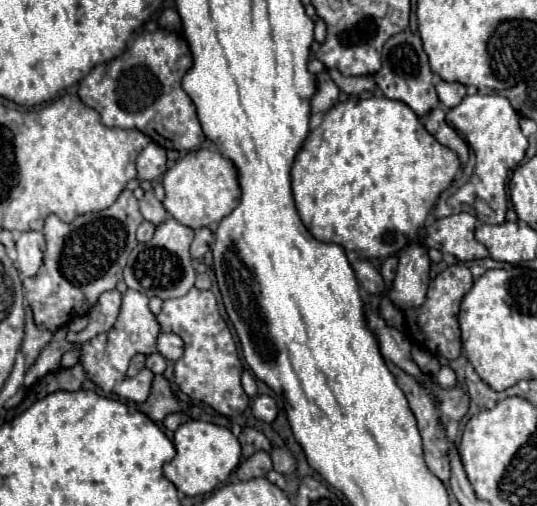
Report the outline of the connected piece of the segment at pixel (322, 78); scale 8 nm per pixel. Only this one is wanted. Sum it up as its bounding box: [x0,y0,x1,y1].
[311,69,339,113]

